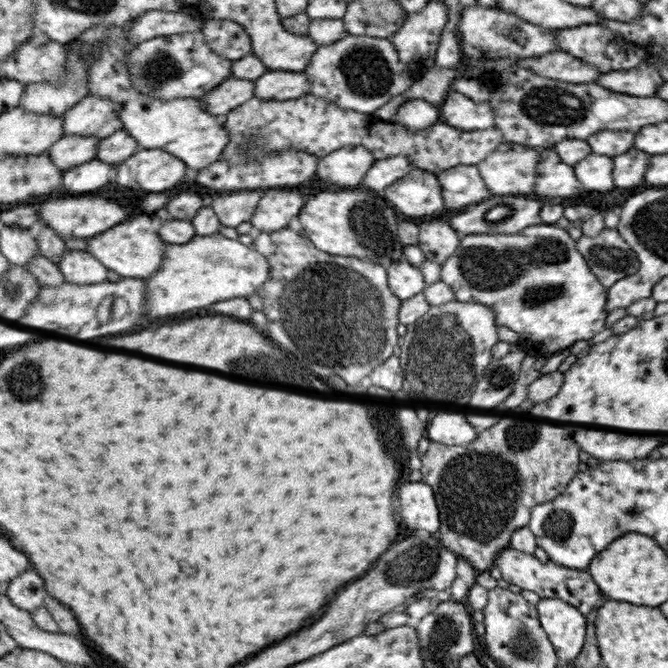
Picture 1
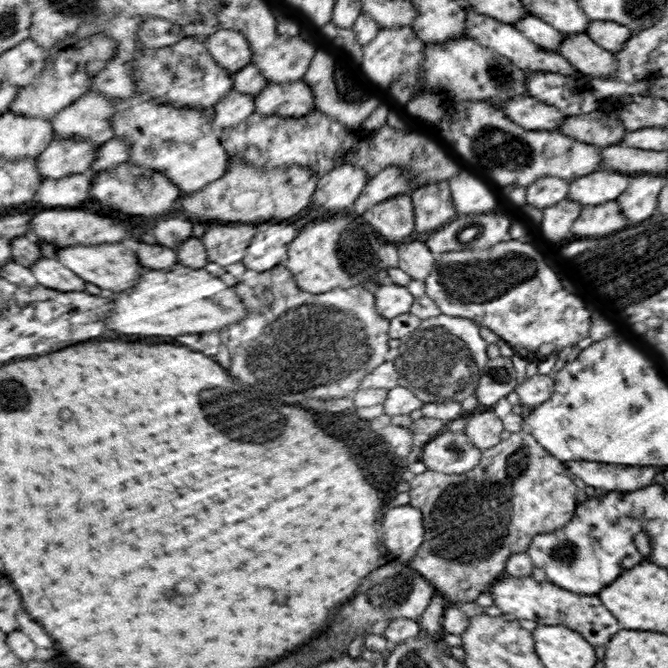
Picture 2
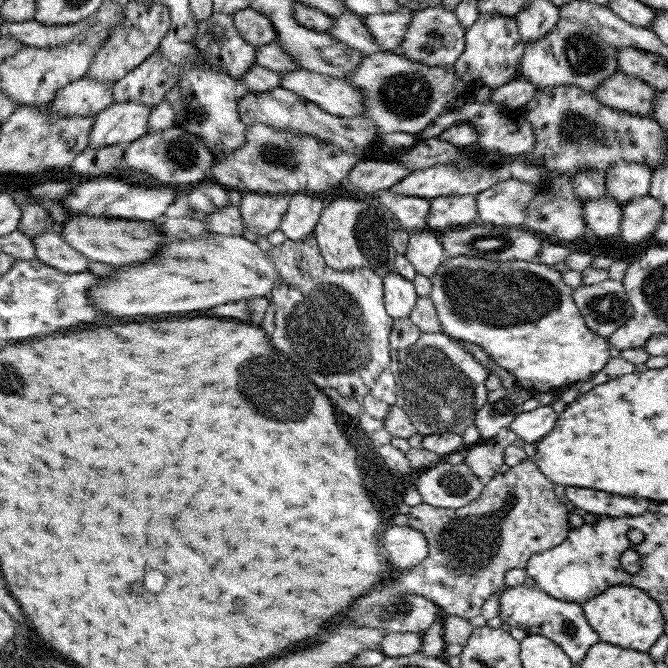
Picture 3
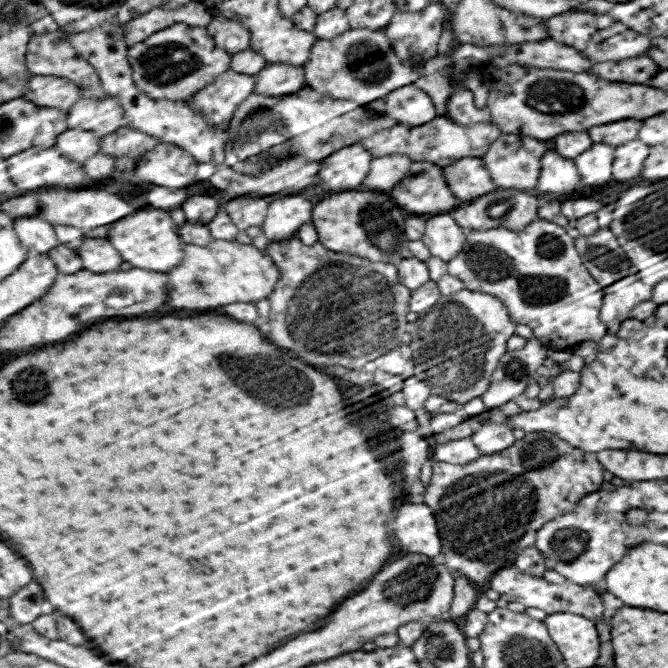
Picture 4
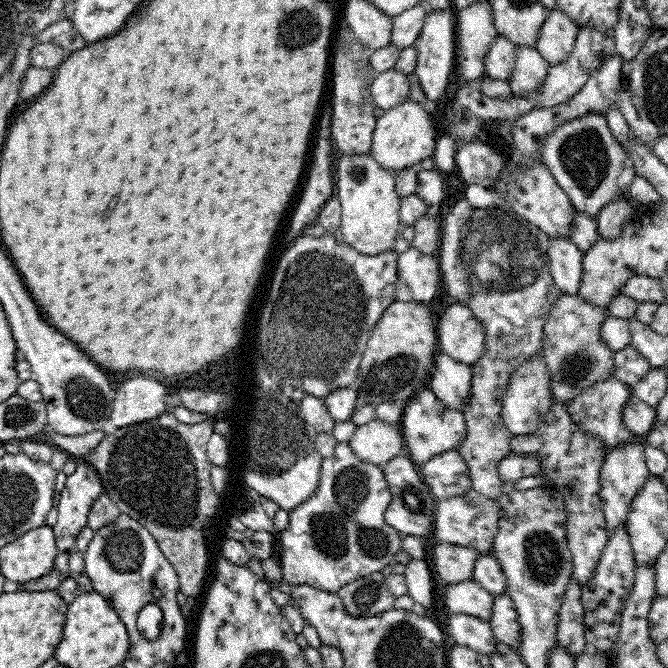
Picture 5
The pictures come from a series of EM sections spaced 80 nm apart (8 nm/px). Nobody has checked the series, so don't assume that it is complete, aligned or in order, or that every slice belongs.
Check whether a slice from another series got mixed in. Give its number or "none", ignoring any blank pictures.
none

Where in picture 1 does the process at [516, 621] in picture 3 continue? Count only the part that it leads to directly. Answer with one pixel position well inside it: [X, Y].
[528, 572]

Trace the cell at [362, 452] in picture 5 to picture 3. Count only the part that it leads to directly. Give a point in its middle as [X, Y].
[424, 253]

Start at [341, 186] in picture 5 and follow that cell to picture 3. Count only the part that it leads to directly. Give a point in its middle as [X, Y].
[202, 275]

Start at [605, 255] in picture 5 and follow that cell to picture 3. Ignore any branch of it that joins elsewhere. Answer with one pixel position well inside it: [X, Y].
[320, 53]

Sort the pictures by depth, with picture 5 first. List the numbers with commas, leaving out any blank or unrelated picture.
5, 4, 1, 2, 3

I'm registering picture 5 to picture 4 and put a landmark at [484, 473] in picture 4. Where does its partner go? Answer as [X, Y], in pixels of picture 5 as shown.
[196, 474]

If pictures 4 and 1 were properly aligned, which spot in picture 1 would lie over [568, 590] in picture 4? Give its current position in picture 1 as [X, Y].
[558, 577]

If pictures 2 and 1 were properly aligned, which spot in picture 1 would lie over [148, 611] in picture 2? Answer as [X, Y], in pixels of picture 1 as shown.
[148, 597]

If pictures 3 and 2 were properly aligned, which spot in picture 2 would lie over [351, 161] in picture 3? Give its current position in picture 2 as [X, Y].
[319, 170]

